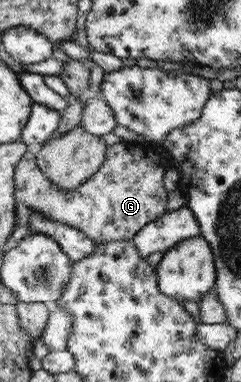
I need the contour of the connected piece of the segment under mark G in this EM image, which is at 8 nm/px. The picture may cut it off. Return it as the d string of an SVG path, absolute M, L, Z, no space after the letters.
M123 140L119 144L107 147L104 164L92 177L89 177L84 185L75 190L62 189L53 182L39 166L38 155L29 151L16 172L16 198L29 209L41 211L41 214L51 217L51 220L57 220L84 231L95 244L132 241L141 229L155 222L167 210L167 190L165 190L163 177L165 166L161 166L161 162L149 162L147 150L141 150L139 144L135 148L135 141Z

